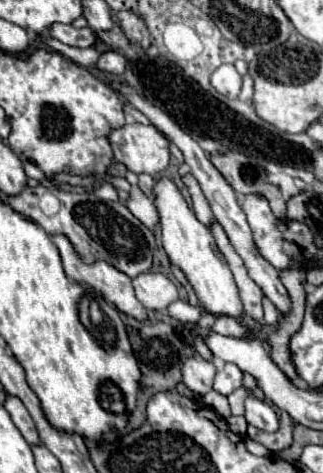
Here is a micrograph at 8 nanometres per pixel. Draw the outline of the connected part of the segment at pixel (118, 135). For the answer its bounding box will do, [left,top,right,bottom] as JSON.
[110,124,170,174]

